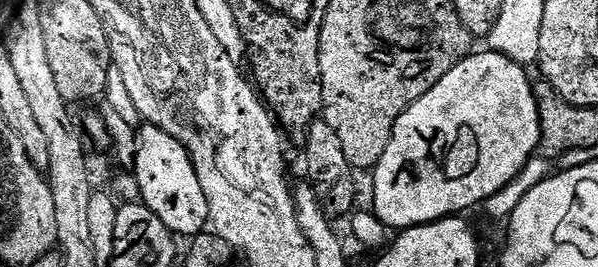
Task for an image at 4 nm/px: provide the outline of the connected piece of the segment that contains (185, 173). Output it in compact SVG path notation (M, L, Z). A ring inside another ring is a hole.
M148 125L140 128L139 140L135 178L141 190L140 202L149 207L151 213L155 213L155 217L159 217L159 221L163 221L174 236L202 234L209 223L209 206L185 144L163 129Z

